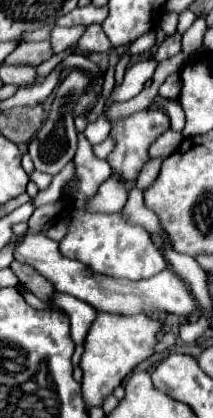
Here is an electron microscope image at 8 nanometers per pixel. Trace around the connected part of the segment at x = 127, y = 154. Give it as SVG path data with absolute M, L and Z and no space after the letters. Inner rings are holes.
M147 109L113 123L111 135L115 137L115 151L107 157L109 163L113 163L113 173L121 175L121 179L125 181L135 181L139 175L139 169L149 161L149 153L147 153L149 145L167 129L169 129L169 117L159 109Z

